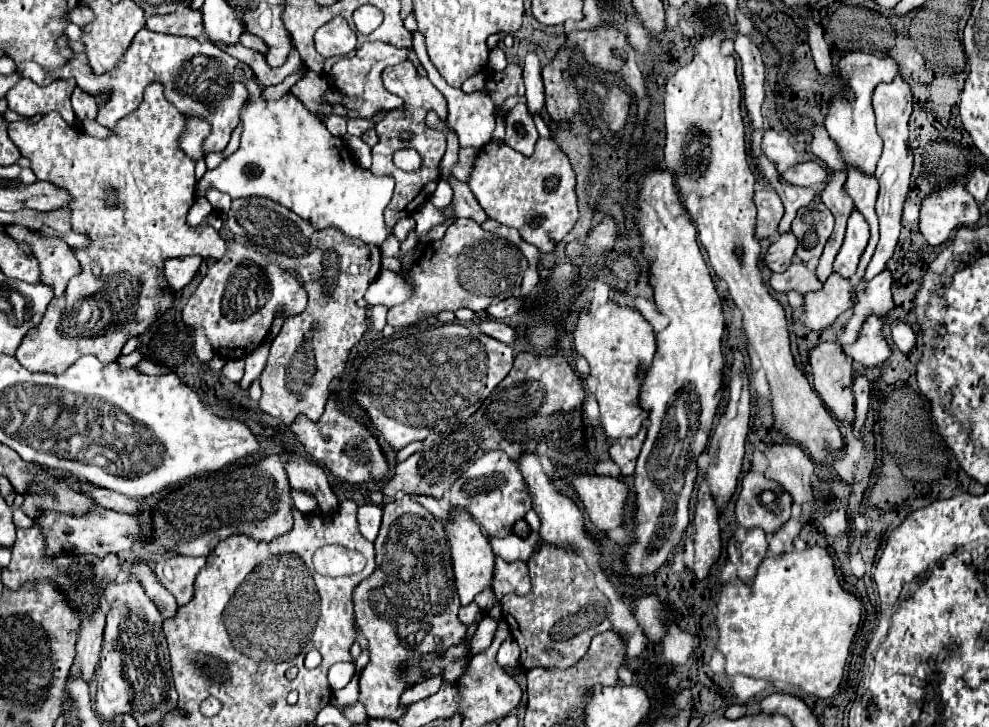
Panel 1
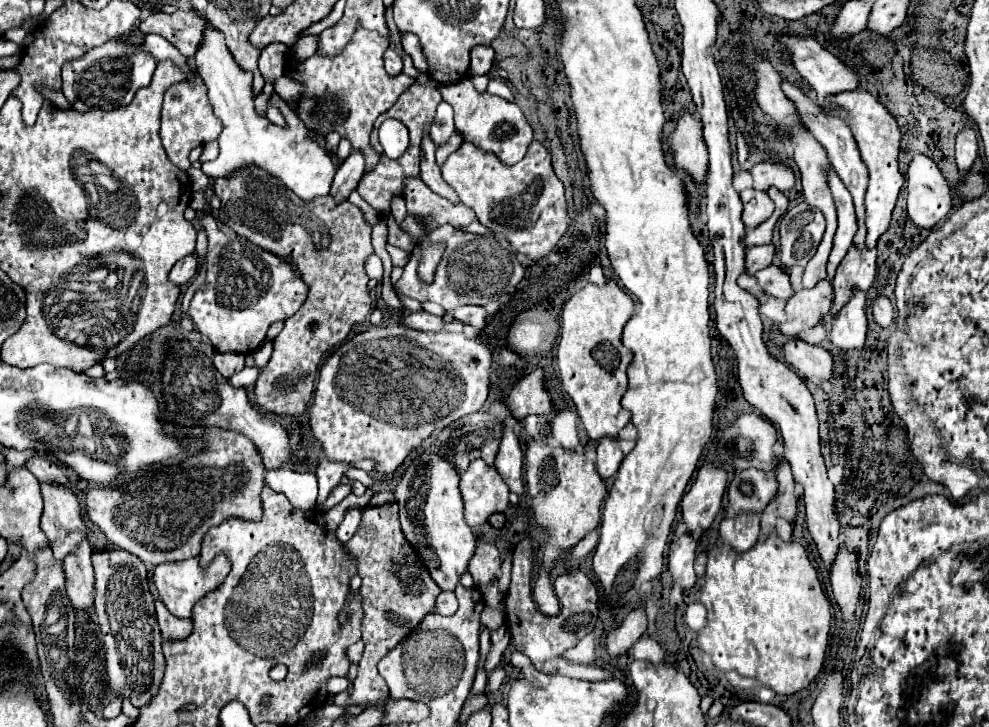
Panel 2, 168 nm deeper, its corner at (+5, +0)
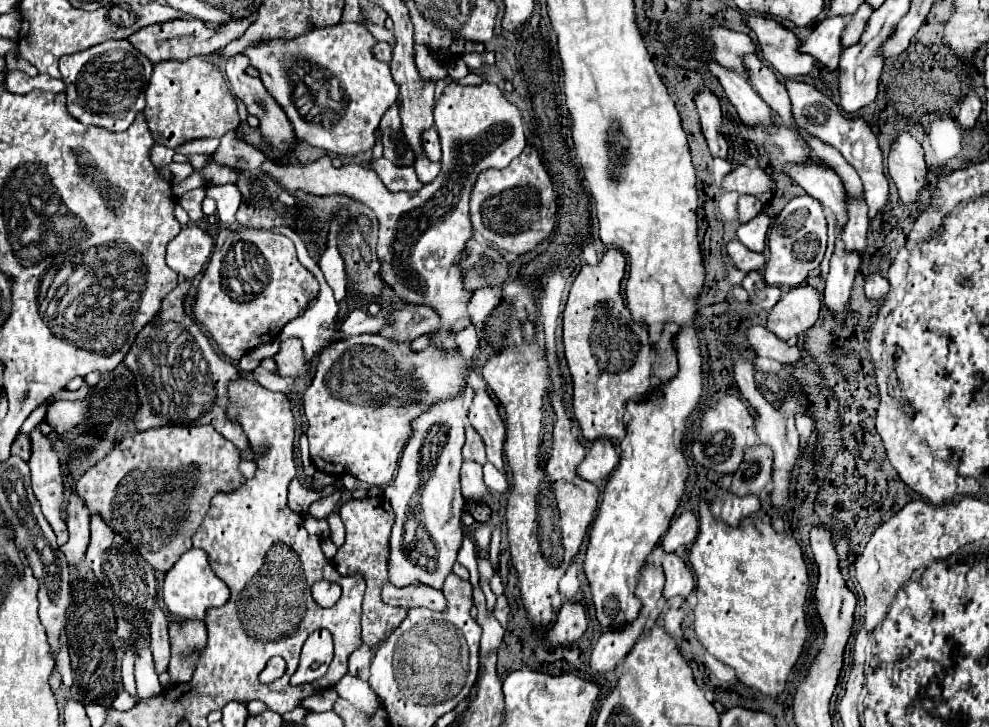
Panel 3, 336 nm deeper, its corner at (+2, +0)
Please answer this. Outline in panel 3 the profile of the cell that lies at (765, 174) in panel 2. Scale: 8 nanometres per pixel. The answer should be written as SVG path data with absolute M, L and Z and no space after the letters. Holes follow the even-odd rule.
M737 166L721 180L721 188L725 192L739 192L739 194L765 194L773 186L771 178L759 166Z

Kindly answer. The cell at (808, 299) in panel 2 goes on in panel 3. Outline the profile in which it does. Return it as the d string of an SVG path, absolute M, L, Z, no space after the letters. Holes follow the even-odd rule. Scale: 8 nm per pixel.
M797 286L785 292L767 316L767 330L781 340L799 336L819 316L821 294L811 286Z

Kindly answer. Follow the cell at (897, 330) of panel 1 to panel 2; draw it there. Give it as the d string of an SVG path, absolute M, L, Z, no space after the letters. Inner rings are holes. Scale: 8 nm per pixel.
M878 298L876 304L872 306L872 310L874 310L874 320L876 320L882 328L888 328L888 326L894 324L894 320L896 320L896 310L892 308L892 304L890 304L888 298Z

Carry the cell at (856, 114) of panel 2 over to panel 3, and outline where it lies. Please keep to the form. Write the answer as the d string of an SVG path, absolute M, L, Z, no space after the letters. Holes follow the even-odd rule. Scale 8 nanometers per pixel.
M787 80L785 88L791 98L791 112L797 128L833 146L857 170L863 182L863 198L869 206L869 218L873 218L889 200L889 182L883 172L883 156L881 156L881 148L877 144L875 132L869 128L869 124L863 118L843 116L843 112L839 112L839 106L835 106L831 98L827 98L825 94L821 94L819 90L815 90L805 82Z

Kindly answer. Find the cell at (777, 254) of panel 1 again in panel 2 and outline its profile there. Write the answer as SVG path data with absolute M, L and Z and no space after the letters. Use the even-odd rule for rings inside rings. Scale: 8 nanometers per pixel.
M762 244L762 246L752 246L746 252L746 272L756 274L758 270L764 270L772 264L776 254L776 248L772 244Z

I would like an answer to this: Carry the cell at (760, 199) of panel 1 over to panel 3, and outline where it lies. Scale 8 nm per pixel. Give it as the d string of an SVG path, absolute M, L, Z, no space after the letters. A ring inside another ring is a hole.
M749 194L739 196L739 202L737 202L739 222L747 222L747 220L751 220L751 216L757 216L757 214L761 212L761 208L763 208L763 204L759 202L759 198L749 196Z

